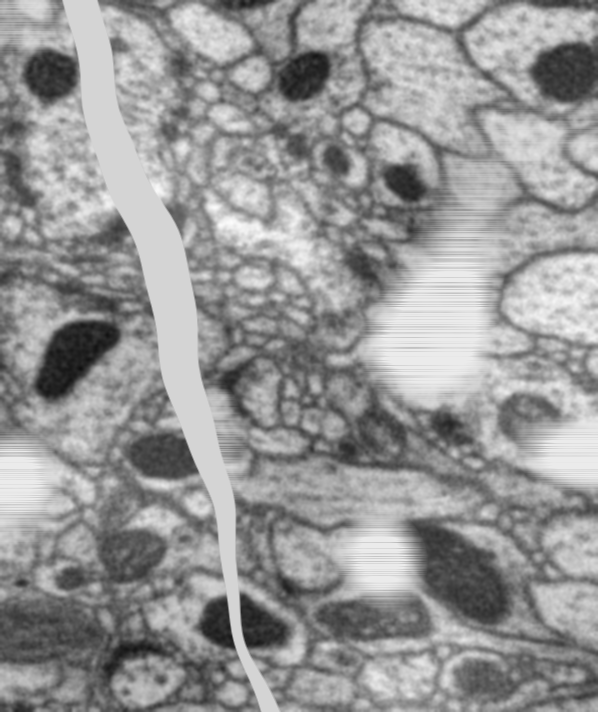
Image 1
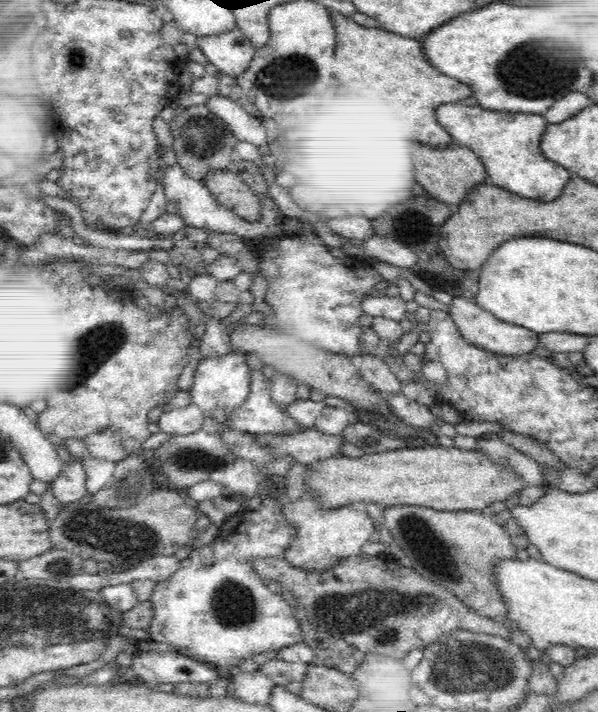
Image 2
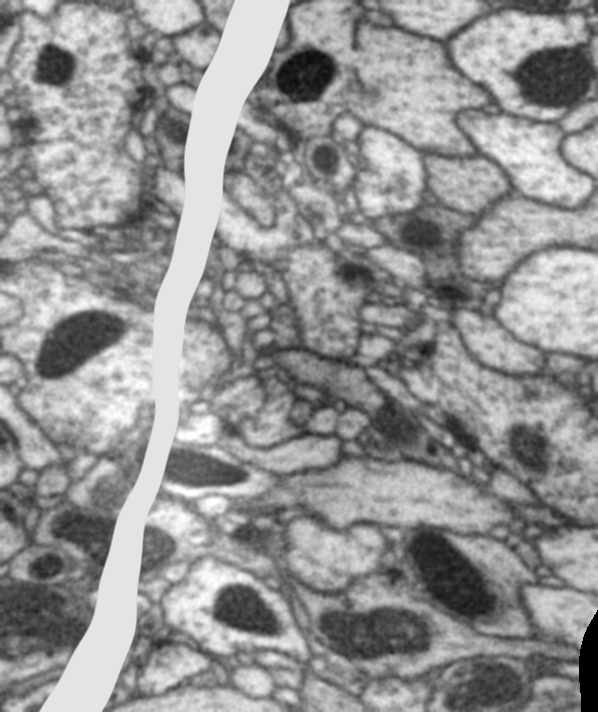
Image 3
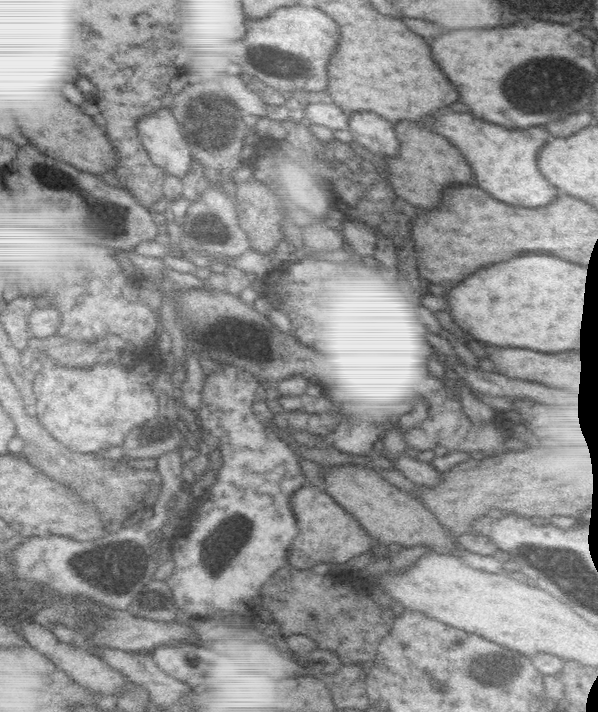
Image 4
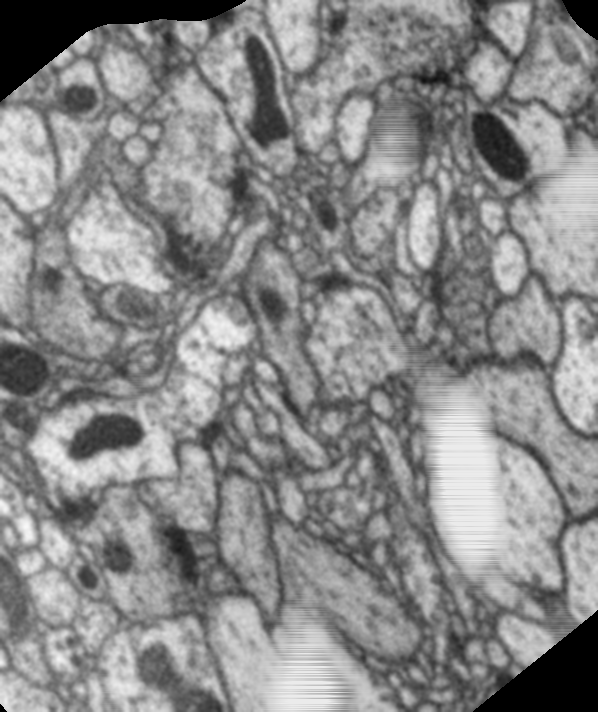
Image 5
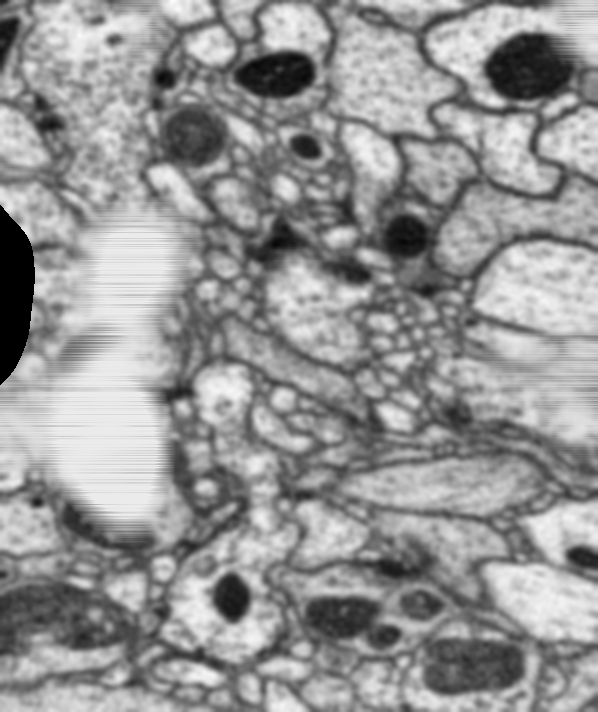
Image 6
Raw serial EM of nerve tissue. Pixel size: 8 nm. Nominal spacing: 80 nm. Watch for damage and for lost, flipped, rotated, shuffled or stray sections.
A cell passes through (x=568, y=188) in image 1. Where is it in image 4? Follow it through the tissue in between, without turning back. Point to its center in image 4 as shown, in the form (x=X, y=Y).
(x=505, y=162)

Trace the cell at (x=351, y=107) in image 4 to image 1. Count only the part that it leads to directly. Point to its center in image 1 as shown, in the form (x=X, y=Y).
(x=421, y=79)

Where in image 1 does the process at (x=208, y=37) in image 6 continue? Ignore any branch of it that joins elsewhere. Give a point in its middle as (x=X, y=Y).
(x=253, y=73)

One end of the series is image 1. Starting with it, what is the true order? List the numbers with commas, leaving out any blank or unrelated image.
1, 3, 2, 6, 5, 4

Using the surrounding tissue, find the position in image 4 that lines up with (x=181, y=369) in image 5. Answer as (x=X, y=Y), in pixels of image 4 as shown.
(x=226, y=450)

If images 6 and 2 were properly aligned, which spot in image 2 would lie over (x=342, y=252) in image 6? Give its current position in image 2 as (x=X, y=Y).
(x=348, y=239)

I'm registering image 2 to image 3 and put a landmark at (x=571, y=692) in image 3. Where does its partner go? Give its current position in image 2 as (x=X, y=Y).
(x=555, y=681)

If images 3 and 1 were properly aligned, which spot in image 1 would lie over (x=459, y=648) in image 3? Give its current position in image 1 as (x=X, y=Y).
(x=454, y=635)

